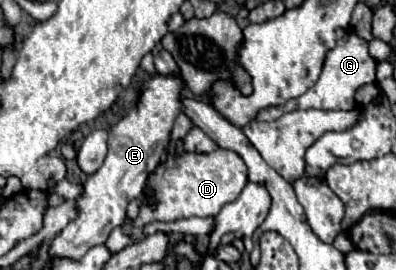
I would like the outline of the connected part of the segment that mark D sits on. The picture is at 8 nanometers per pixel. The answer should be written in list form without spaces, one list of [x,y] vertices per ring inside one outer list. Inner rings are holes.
[[[218,148],[210,154],[182,154],[182,156],[170,156],[166,164],[160,164],[148,182],[156,196],[146,198],[146,202],[140,208],[140,216],[132,224],[124,224],[118,230],[112,230],[112,234],[106,240],[106,248],[116,254],[124,250],[130,242],[142,240],[142,226],[152,220],[172,222],[178,218],[190,218],[190,216],[216,216],[224,204],[234,202],[238,194],[248,184],[248,170],[242,158],[232,152]]]

